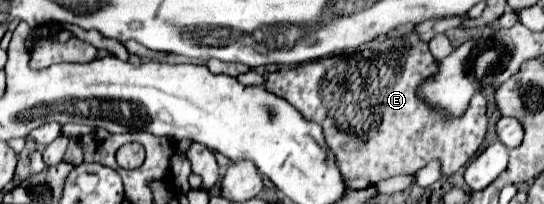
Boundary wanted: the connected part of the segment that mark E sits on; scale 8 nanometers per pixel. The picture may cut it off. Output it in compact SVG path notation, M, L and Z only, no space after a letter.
M411 30L405 36L405 46L397 46L389 52L379 50L361 50L347 58L331 58L331 60L315 60L305 62L295 68L283 68L269 74L265 88L273 94L279 94L289 104L293 104L307 120L321 122L325 130L325 140L333 148L337 166L351 188L367 188L381 180L387 180L397 174L413 174L421 170L431 160L439 158L443 164L443 174L449 176L465 166L481 146L487 130L485 116L485 96L483 92L473 94L469 108L459 118L449 118L437 110L431 110L421 98L417 98L417 88L437 74L437 62L429 52L429 46L419 40L419 36Z

